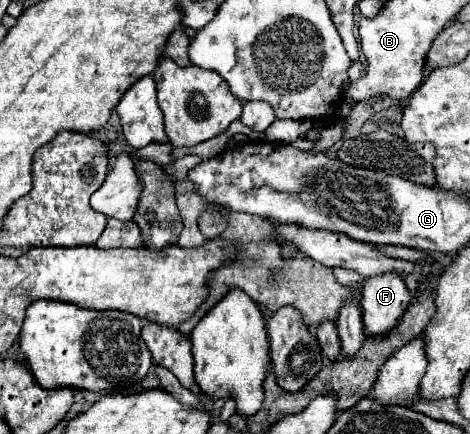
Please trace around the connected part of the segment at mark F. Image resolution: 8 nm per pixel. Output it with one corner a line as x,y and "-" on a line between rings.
398,272
364,278
360,300
364,312
364,332
390,332
390,324
402,316
402,310
406,310
410,300
412,294

